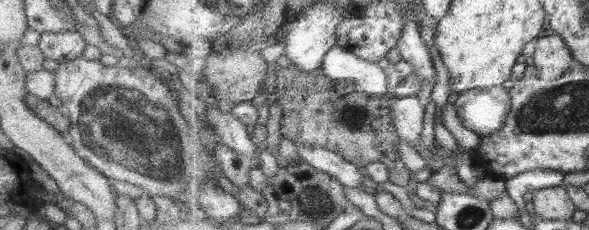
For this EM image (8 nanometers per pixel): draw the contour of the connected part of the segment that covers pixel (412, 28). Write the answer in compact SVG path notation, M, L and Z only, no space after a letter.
M406 19L399 43L396 45L402 60L413 65L413 74L424 79L424 88L418 93L425 108L429 103L430 95L436 82L436 69L433 63L433 54L428 43L420 32L419 22Z

